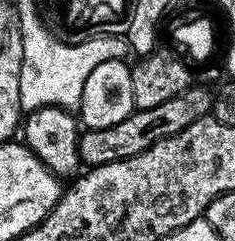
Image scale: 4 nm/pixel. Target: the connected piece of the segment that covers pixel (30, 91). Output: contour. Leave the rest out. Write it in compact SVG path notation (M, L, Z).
M21 19L22 36L22 72L20 73L21 111L37 110L43 106L79 107L82 100L82 88L86 88L86 79L90 72L106 60L127 59L130 47L123 37L113 36L109 42L88 42L88 46L60 46L52 42L44 30L40 30L38 20Z

